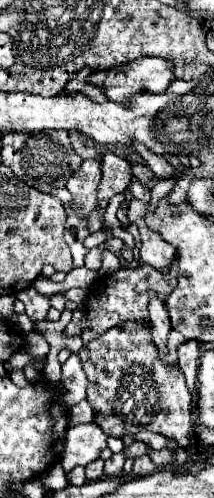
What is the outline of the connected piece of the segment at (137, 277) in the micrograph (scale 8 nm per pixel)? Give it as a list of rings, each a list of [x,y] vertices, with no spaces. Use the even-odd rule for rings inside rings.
[[[172,261],[172,267],[168,271],[156,271],[152,265],[140,263],[138,267],[124,267],[120,265],[118,271],[102,275],[88,293],[86,299],[86,329],[82,331],[82,341],[88,343],[92,339],[98,339],[104,331],[124,323],[124,321],[138,321],[148,323],[148,291],[156,291],[160,295],[162,303],[166,303],[168,295],[176,289],[178,281],[178,267],[176,261]]]

